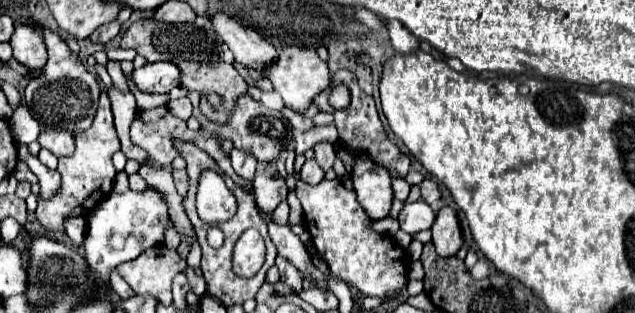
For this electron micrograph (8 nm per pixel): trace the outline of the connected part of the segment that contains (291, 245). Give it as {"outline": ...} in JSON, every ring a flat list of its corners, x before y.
{"outline":[[260,211,260,215,268,225,268,233,270,233,270,237,272,237,272,241,274,241,274,245,278,249,278,255,282,255,288,261,292,261,296,265,296,269,300,269,302,273,306,273,306,271,312,273,314,279,316,279,316,287,326,289,324,275,312,265,304,243,300,239,296,239,296,235,290,231,290,227,288,225,278,225,278,223,272,225,272,215,268,215,268,213]]}

